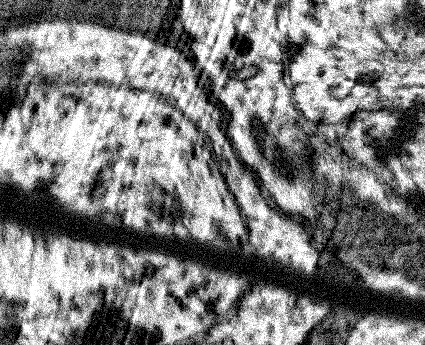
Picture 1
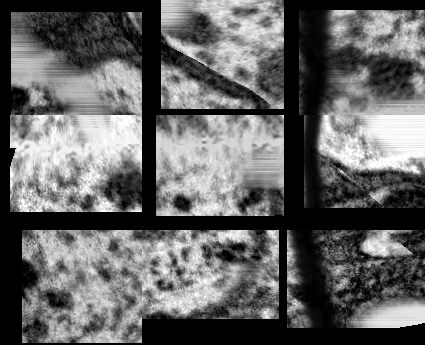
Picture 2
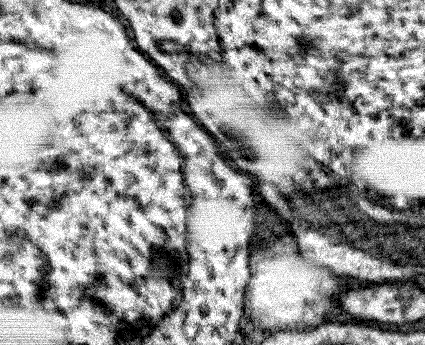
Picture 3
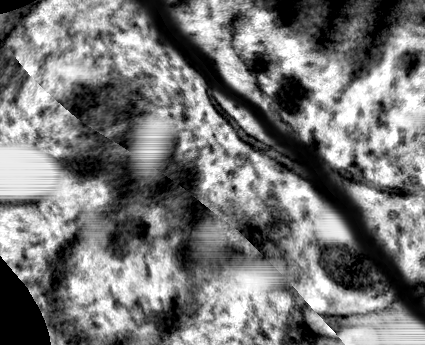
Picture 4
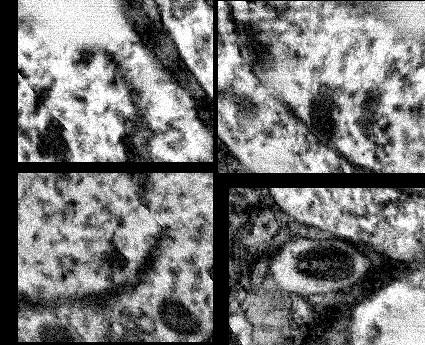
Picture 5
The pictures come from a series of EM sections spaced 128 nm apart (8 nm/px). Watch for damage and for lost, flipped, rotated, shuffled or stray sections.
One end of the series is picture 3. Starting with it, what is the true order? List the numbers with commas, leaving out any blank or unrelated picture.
3, 1, 2, 5, 4

